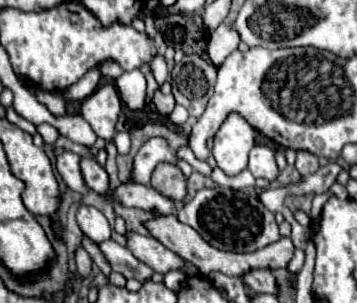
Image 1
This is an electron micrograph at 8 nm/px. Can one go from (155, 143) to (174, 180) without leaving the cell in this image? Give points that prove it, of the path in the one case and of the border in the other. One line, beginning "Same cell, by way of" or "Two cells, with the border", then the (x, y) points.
Two cells, with the border (150, 186), (151, 175), (153, 174), (155, 167), (159, 163), (166, 162), (173, 163), (174, 165), (176, 164)

